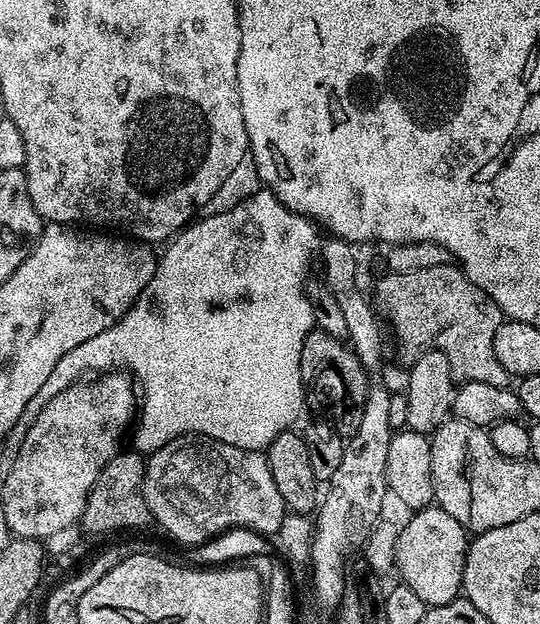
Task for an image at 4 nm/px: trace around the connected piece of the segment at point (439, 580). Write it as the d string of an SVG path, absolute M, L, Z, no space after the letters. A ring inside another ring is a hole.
M439 507L417 509L396 534L396 567L399 580L418 594L425 606L445 605L457 600L464 588L464 564L470 544L469 534L451 515Z

